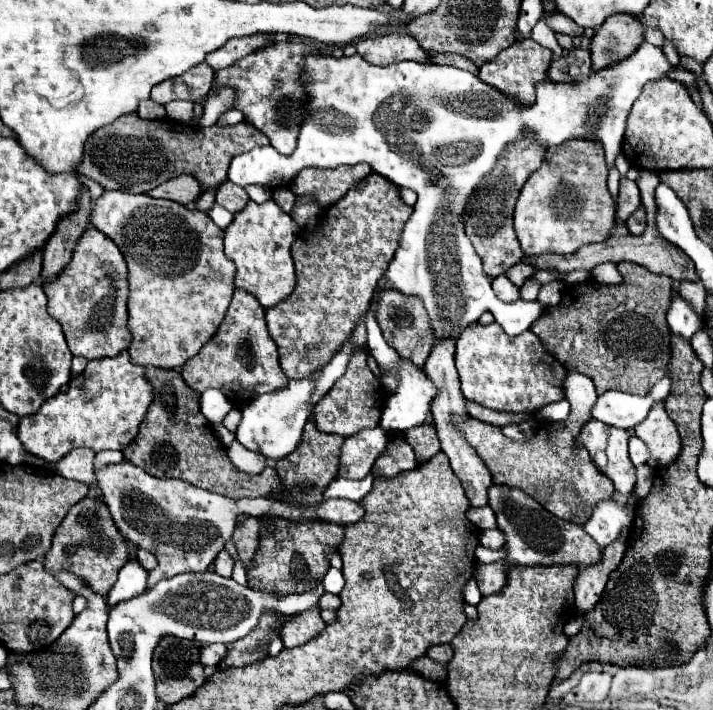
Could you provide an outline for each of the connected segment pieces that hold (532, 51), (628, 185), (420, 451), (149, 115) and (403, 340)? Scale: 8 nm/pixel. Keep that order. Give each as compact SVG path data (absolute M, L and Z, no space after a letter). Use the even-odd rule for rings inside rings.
M522 39L522 41L516 41L512 47L504 49L496 59L484 63L478 71L478 77L486 85L512 97L518 105L530 107L536 101L536 83L544 83L548 79L546 71L550 67L550 61L552 61L552 51L548 51L546 47L540 47L532 39Z
M620 177L620 193L616 199L616 221L626 223L628 215L632 215L638 207L640 207L638 185L626 177Z
M430 423L412 427L412 431L406 431L406 437L416 451L418 463L426 463L436 453L440 453L440 441L438 441L438 435Z
M146 99L146 101L140 103L140 107L138 107L138 115L140 115L142 119L164 119L164 117L166 117L166 109L164 109L164 105L158 105L156 101Z
M382 289L376 299L376 321L382 329L386 343L404 359L412 359L418 367L424 365L434 345L434 331L424 303L414 295L402 295L396 289Z

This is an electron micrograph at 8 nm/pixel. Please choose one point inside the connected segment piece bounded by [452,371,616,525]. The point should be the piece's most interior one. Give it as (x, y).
(562, 479)

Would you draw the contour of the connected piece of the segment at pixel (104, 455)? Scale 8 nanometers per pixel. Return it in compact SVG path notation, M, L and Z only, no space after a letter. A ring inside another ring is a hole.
M100 451L96 455L94 467L96 469L102 469L102 467L108 467L108 465L114 465L114 463L122 463L122 461L124 461L122 451Z

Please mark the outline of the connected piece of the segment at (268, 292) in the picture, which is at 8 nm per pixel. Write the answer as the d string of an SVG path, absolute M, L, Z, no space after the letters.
M248 201L246 207L234 215L234 221L224 233L224 253L236 263L234 283L238 289L252 293L266 309L292 295L296 287L296 273L290 247L296 241L300 227L296 227L288 213L284 213L274 201Z

